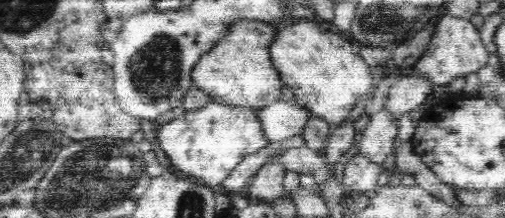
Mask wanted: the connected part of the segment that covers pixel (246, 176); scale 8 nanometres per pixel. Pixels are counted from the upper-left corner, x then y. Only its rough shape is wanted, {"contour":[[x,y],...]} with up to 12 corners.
{"contour":[[299,134],[246,155],[222,178],[226,192],[240,192],[269,159],[306,146]]}

